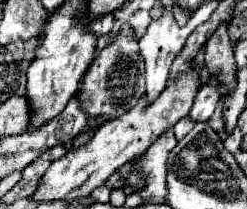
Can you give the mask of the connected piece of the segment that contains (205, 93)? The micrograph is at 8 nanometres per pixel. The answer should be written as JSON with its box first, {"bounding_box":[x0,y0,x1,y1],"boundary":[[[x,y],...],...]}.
{"bounding_box":[190,78,220,122],"boundary":[[[214,78],[208,80],[208,84],[204,84],[190,108],[190,118],[194,122],[208,122],[208,118],[212,116],[214,108],[218,106],[220,102],[220,88],[218,88],[218,82]]]}

